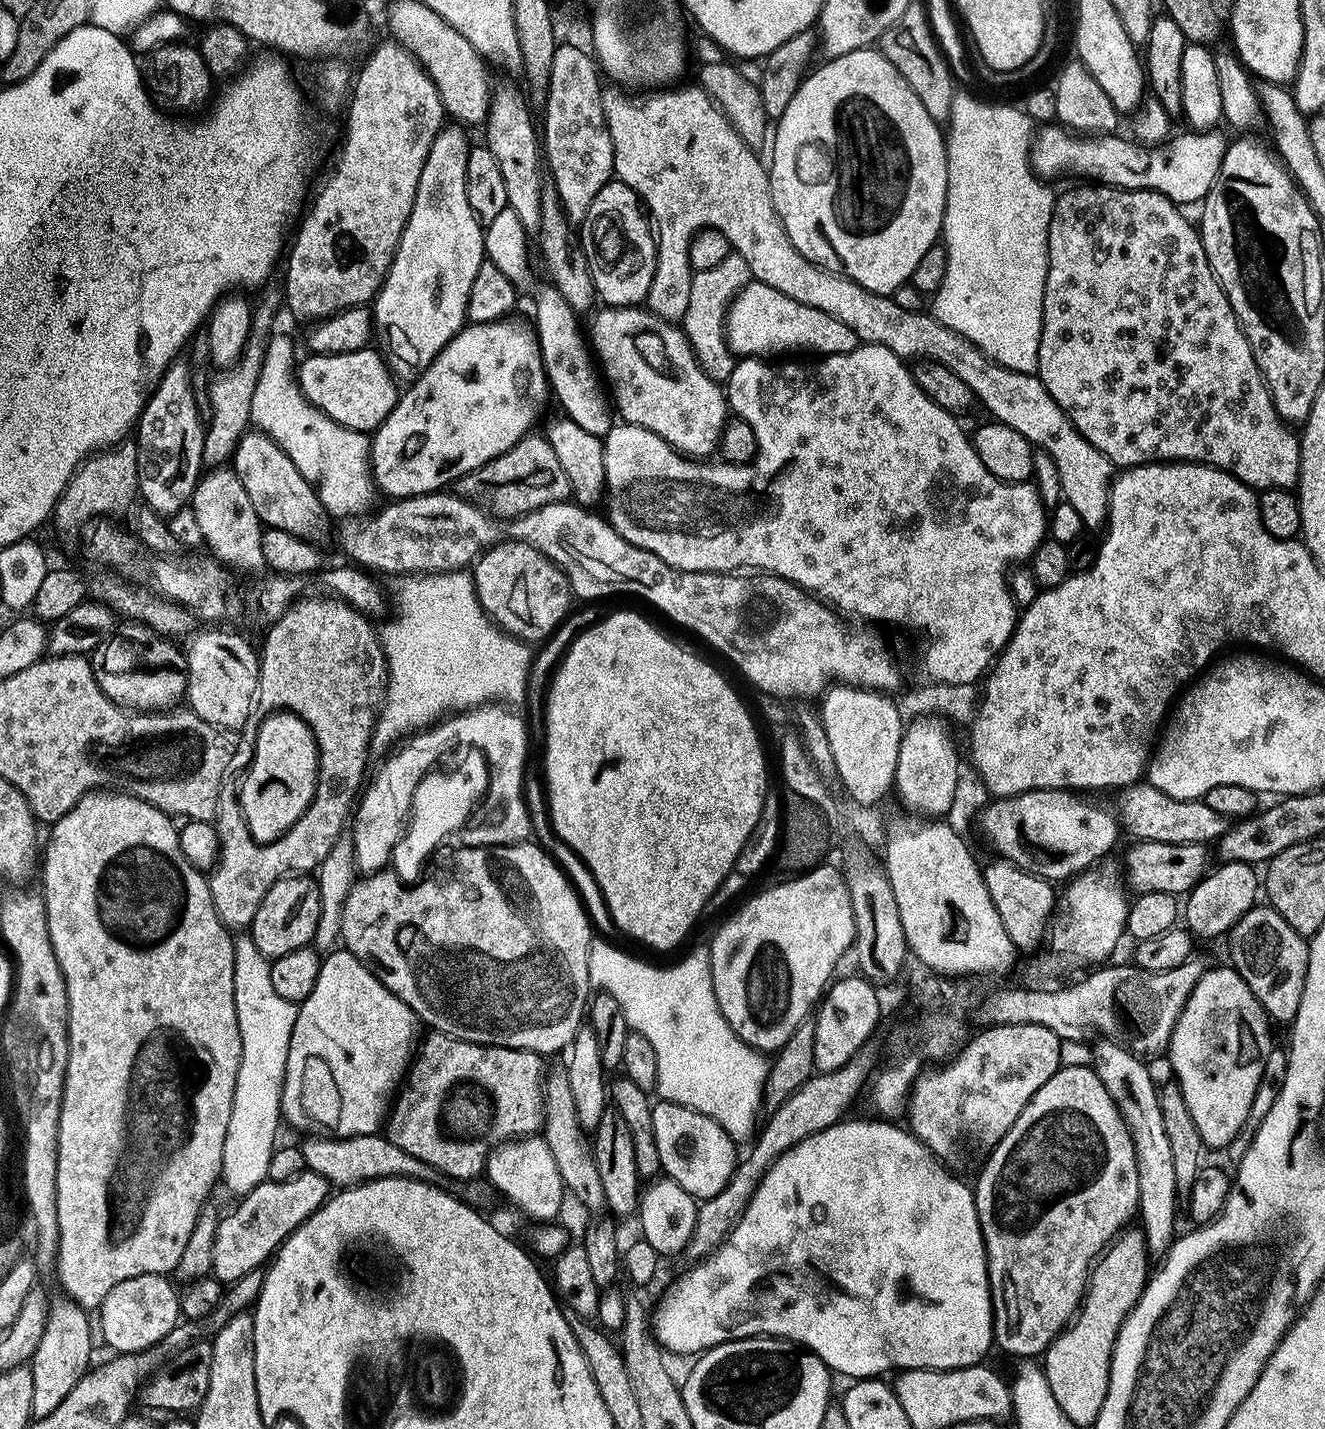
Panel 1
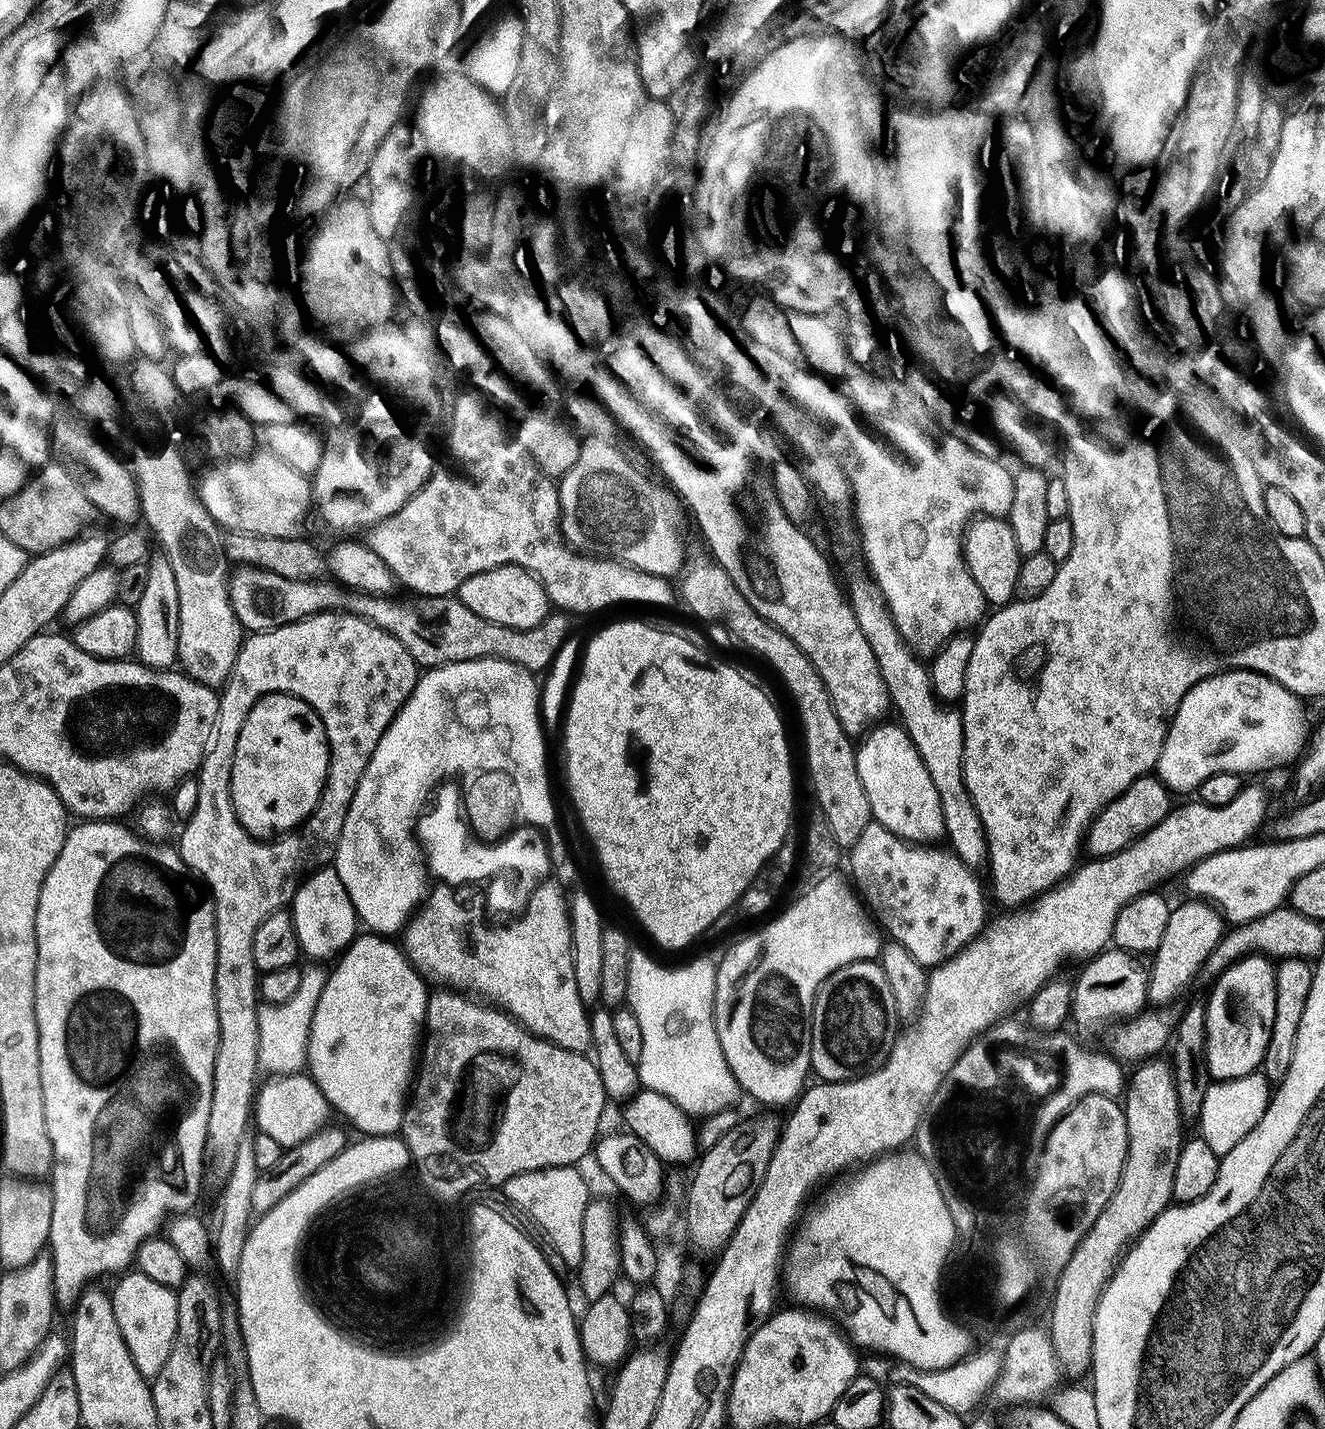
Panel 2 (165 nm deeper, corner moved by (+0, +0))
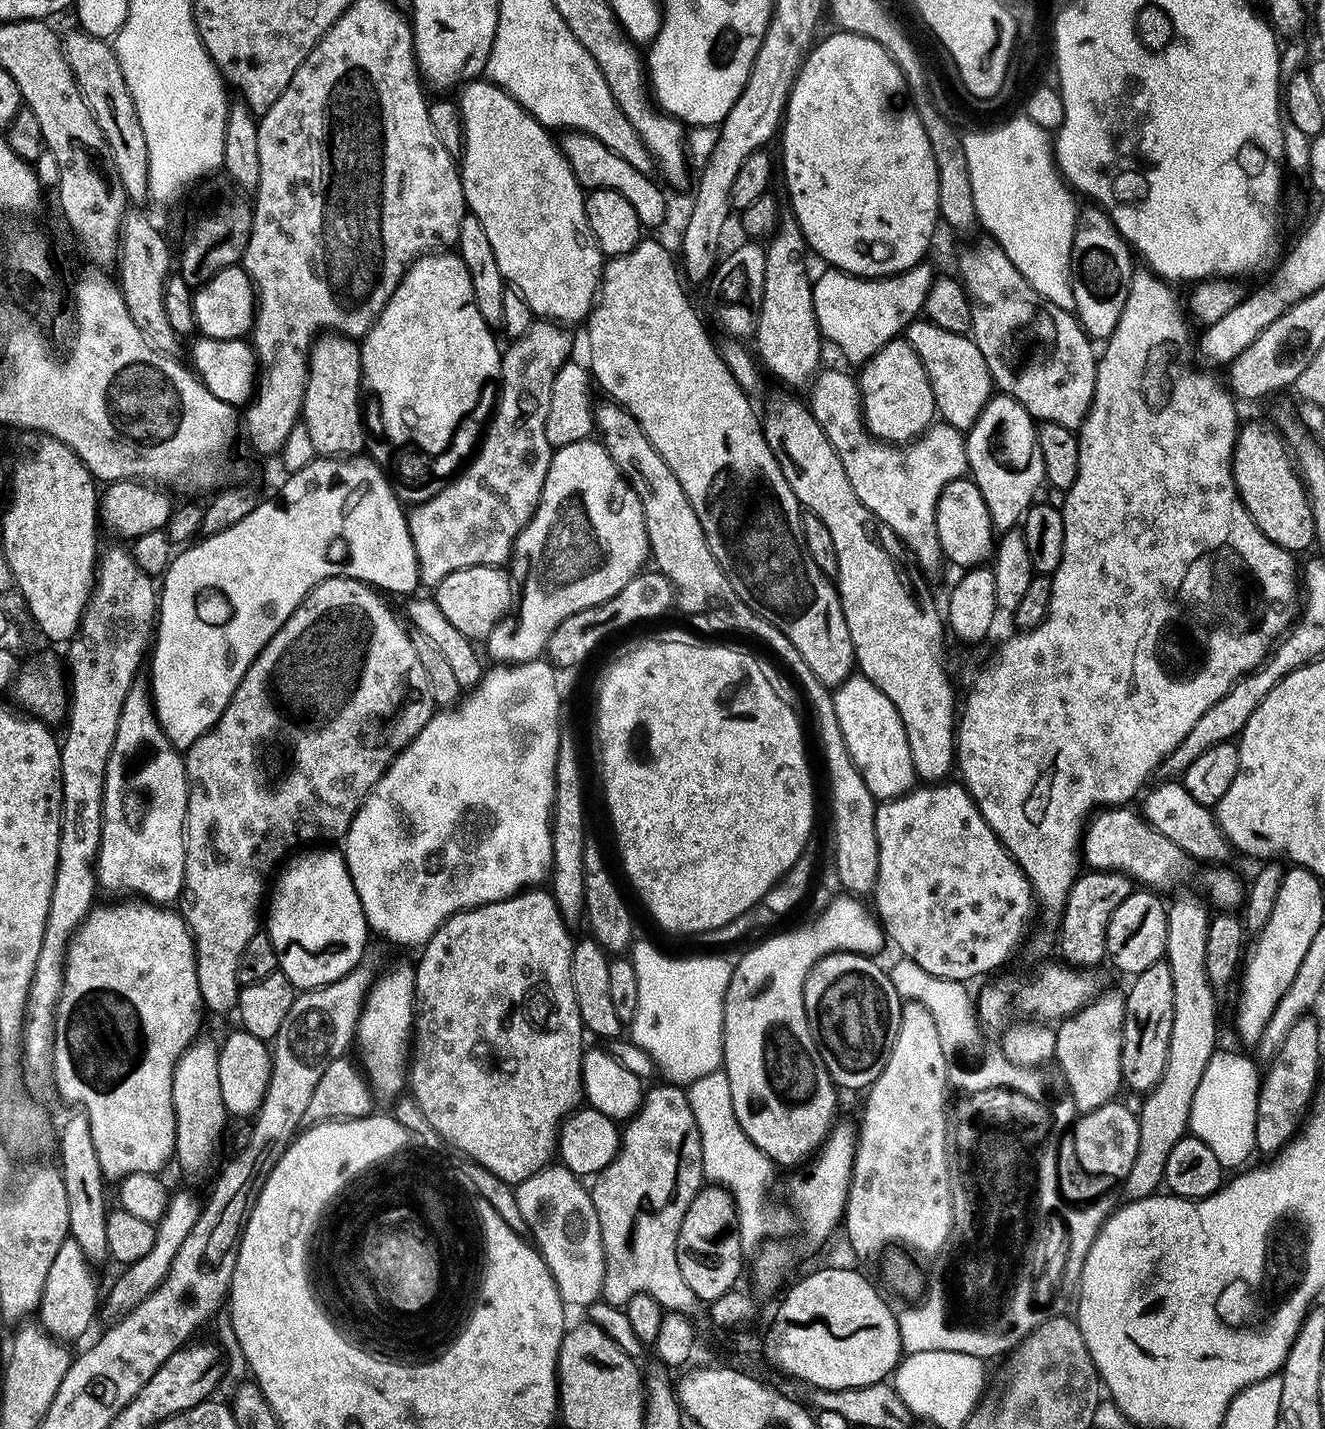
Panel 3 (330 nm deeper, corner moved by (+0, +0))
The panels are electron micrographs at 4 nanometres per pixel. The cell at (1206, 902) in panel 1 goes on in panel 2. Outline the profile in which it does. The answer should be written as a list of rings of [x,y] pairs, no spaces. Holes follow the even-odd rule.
[[[1190,898],[1186,900],[1186,904],[1180,904],[1171,909],[1166,922],[1166,930],[1162,934],[1162,942],[1150,960],[1150,973],[1148,978],[1148,990],[1146,999],[1152,1006],[1168,1006],[1176,1000],[1184,992],[1184,987],[1195,978],[1201,975],[1204,964],[1207,962],[1210,954],[1214,950],[1214,946],[1218,946],[1218,942],[1224,937],[1226,931],[1226,921],[1220,912],[1207,900],[1197,900]]]

